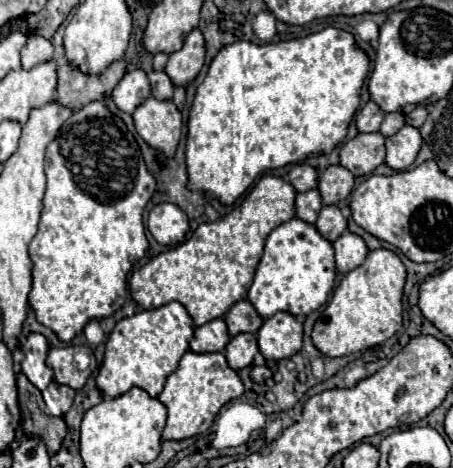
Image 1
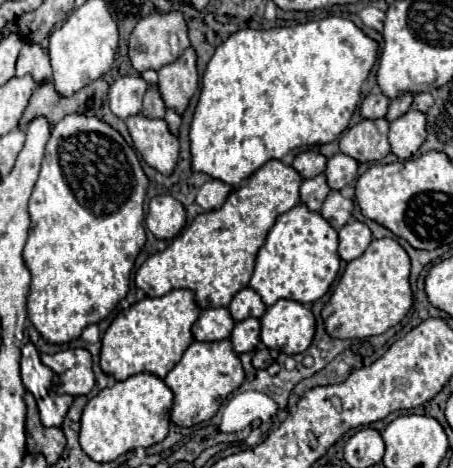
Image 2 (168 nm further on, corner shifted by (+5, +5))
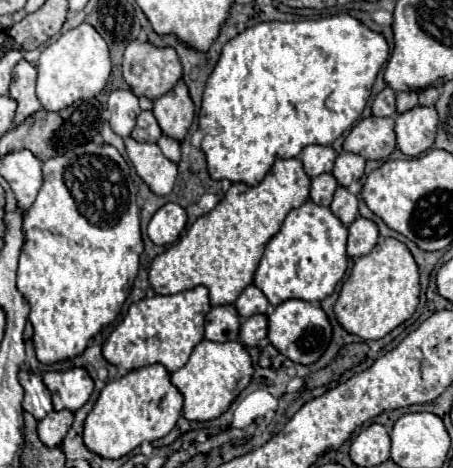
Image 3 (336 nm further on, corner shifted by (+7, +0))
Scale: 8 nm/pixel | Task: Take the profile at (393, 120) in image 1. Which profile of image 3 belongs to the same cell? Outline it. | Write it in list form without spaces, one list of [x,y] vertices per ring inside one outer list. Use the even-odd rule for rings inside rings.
[[[417,91],[409,93],[397,93],[397,113],[403,113],[403,111],[409,111],[417,105]]]

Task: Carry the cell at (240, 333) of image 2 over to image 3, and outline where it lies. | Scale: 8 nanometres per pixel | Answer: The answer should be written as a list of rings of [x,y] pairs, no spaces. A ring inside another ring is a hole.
[[[253,315],[253,317],[247,317],[241,325],[241,341],[245,347],[255,347],[259,345],[259,341],[263,337],[267,337],[267,315]]]

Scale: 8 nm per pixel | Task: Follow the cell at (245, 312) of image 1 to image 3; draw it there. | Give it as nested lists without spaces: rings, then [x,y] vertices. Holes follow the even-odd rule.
[[[249,285],[235,301],[235,307],[239,311],[239,315],[243,319],[251,317],[251,315],[257,315],[257,313],[265,313],[267,307],[269,307],[269,301],[267,297],[263,295],[263,291],[255,285]]]

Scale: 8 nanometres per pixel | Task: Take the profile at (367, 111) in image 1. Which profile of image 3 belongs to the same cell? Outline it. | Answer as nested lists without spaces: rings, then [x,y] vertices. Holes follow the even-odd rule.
[[[385,87],[385,89],[375,97],[371,109],[373,109],[373,115],[375,115],[375,117],[391,117],[391,113],[397,115],[397,111],[395,111],[395,91],[389,89],[389,87]]]

